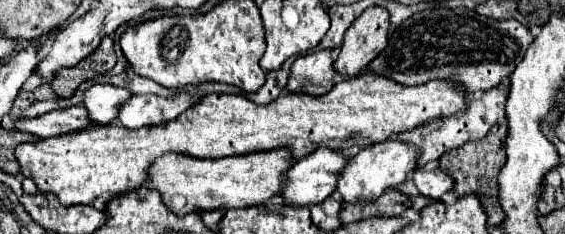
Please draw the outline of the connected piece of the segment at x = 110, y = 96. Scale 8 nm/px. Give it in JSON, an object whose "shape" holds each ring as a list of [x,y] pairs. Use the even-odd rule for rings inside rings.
{"shape":[[[95,84],[85,92],[83,106],[89,110],[89,118],[97,124],[109,124],[117,118],[121,106],[133,94],[127,88],[111,86],[111,84]]]}

